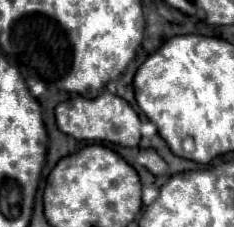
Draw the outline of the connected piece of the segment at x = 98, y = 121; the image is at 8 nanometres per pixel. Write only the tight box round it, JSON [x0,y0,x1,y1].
[55,91,141,147]

